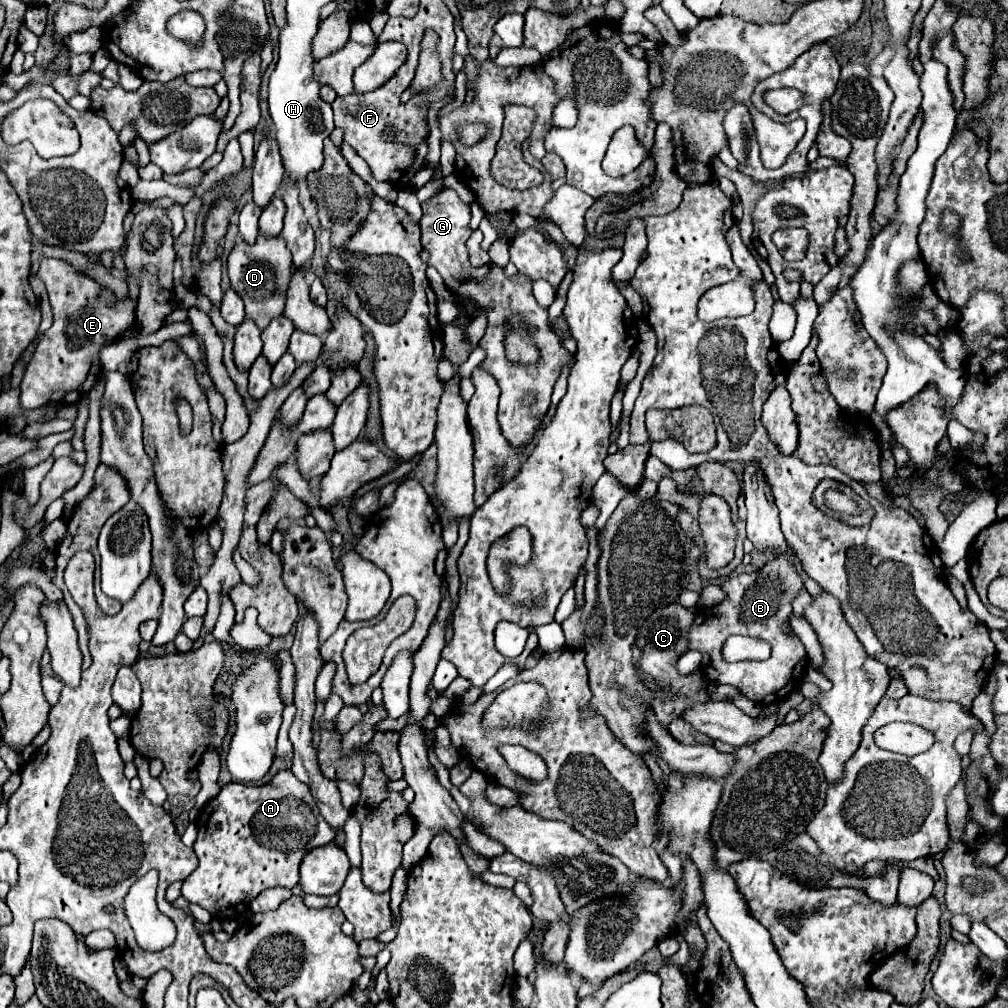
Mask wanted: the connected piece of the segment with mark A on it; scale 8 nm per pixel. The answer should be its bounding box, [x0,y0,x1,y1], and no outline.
[181,770,335,920]

